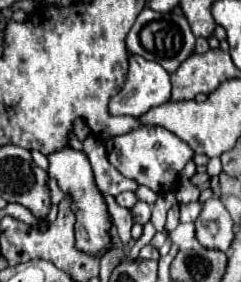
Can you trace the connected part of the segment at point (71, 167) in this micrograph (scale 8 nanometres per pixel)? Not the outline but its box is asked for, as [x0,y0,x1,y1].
[48,147,110,253]

